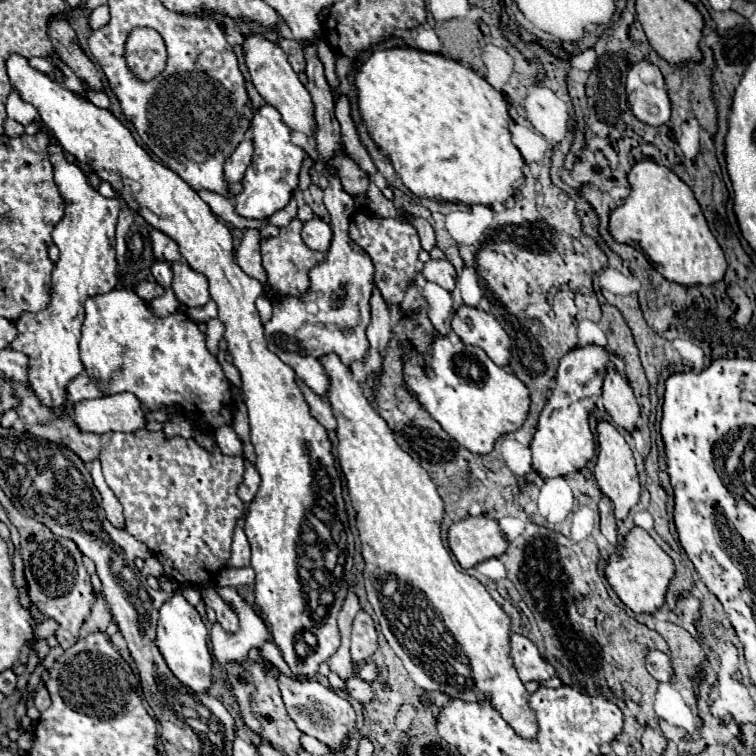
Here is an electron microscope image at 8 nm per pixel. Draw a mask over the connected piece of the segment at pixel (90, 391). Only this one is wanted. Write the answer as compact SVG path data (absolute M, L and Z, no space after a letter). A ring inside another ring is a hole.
M80 374L68 386L68 402L70 404L90 400L90 398L100 398L100 396L104 396L104 390L100 390L96 380L92 380L88 374Z

